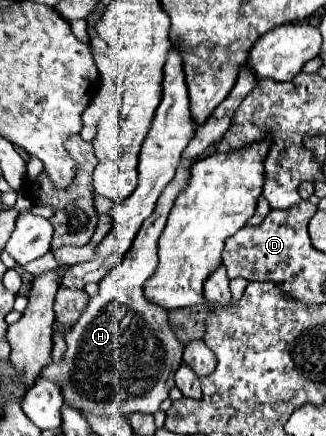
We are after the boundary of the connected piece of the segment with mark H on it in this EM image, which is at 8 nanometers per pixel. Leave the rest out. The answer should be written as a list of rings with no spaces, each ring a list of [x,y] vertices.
[[[240,69],[230,97],[214,109],[206,125],[194,131],[194,141],[190,141],[186,153],[182,153],[178,173],[162,191],[154,213],[142,223],[130,251],[108,273],[108,277],[100,281],[100,293],[88,301],[78,323],[64,333],[64,341],[68,345],[64,359],[44,367],[42,375],[62,387],[64,401],[70,407],[98,415],[128,415],[134,411],[156,413],[174,387],[174,373],[178,365],[182,365],[184,345],[176,339],[168,323],[168,315],[144,297],[144,281],[154,275],[158,267],[158,237],[178,193],[186,187],[186,181],[190,181],[190,165],[194,165],[200,157],[206,157],[208,149],[222,139],[230,127],[232,115],[254,85],[256,77],[248,69]]]

